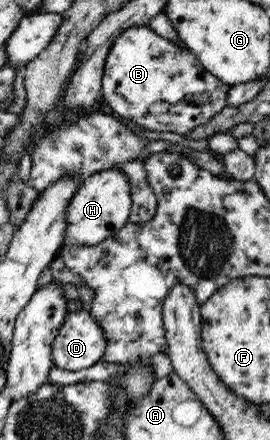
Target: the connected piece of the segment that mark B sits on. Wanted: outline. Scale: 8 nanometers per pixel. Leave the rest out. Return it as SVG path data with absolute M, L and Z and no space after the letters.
M149 24L124 29L112 43L104 61L101 95L113 112L152 131L174 131L185 136L210 121L226 107L229 85L222 83L200 63L195 53L160 35Z

